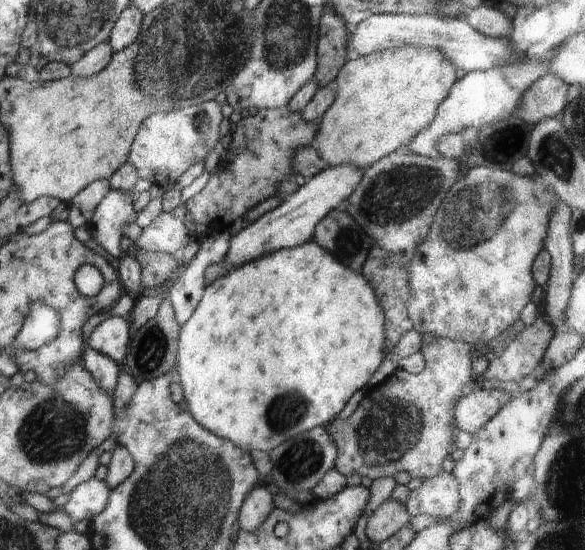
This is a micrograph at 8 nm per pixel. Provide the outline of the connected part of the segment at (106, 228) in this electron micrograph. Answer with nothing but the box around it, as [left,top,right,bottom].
[92,188,136,260]

